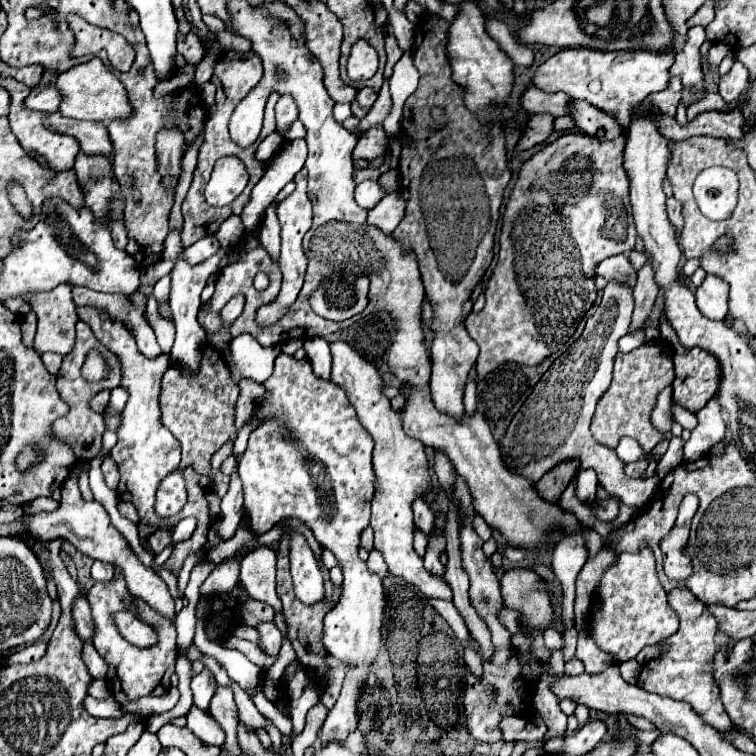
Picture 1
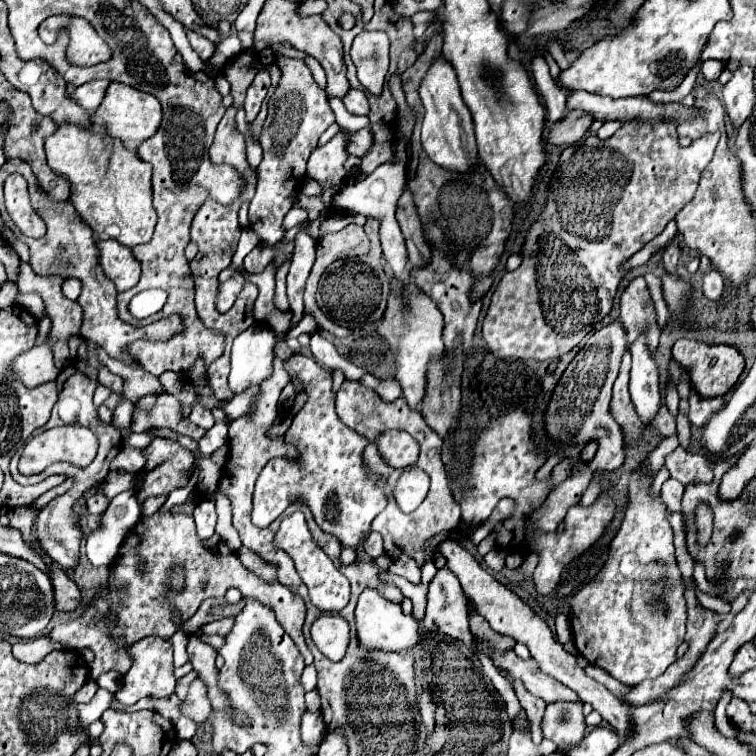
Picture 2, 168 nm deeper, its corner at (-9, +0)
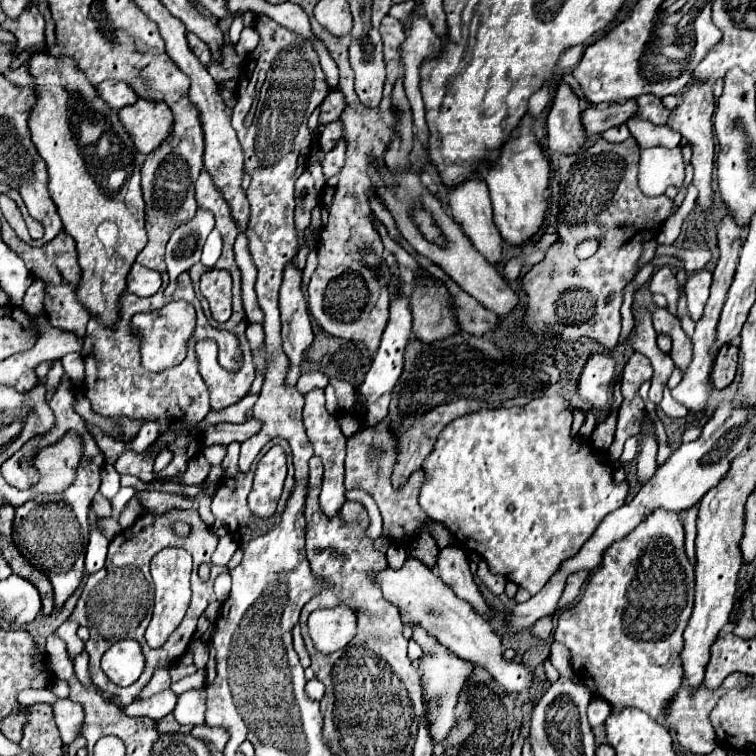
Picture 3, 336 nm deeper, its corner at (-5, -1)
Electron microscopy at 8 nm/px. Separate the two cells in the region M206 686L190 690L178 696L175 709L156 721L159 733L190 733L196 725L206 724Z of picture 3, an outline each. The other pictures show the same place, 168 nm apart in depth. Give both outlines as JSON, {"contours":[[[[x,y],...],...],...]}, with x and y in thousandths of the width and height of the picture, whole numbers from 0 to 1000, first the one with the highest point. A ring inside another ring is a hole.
{"contours":[[[[272,907],[251,913],[235,921],[235,930],[228,940],[230,950],[242,959],[269,960],[272,958]]],[[[225,942],[214,951],[206,954],[206,960],[209,962],[210,970],[242,970],[242,972],[251,970],[257,962],[253,958],[242,959],[235,956],[230,950],[230,944]]]]}

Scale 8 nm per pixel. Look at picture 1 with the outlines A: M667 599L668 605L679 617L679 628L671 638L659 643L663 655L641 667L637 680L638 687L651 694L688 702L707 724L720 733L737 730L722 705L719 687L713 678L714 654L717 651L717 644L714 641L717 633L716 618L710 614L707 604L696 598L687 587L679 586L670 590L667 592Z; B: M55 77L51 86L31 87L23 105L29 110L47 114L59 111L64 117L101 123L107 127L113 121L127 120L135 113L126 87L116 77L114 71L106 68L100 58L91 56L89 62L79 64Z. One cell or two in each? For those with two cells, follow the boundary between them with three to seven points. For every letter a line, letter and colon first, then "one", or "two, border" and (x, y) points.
A: one
B: two, border (51, 86), (53, 85), (62, 95), (58, 106), (59, 110)

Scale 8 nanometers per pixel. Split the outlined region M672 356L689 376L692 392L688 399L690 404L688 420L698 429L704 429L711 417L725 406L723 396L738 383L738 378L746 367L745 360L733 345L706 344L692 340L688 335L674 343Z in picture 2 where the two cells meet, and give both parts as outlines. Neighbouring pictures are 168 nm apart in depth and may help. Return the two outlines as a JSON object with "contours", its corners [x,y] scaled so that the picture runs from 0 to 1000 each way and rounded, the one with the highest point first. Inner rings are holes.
{"contours":[[[[910,443],[892,454],[889,471],[911,497],[915,517],[921,517],[933,528],[959,524],[967,512],[976,507],[976,500],[987,485],[983,471],[970,456],[934,455],[915,450]]],[[[921,517],[913,520],[910,530],[910,534],[913,534],[910,556],[923,567],[931,567],[940,552],[960,534],[956,525],[933,528],[921,520]]]]}

